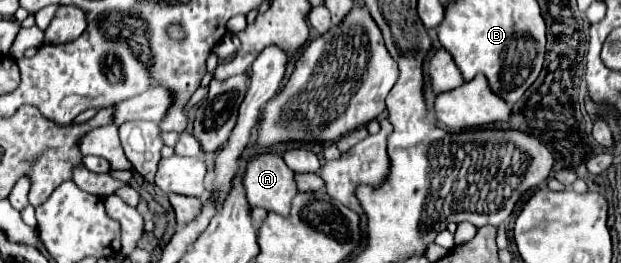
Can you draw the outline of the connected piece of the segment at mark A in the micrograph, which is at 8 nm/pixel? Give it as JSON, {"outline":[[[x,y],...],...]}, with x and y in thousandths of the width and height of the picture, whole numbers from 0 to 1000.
{"outline":[[[443,578],[414,586],[398,616],[391,707],[404,783],[420,783],[452,821],[465,814],[469,753],[478,738],[472,646]]]}

